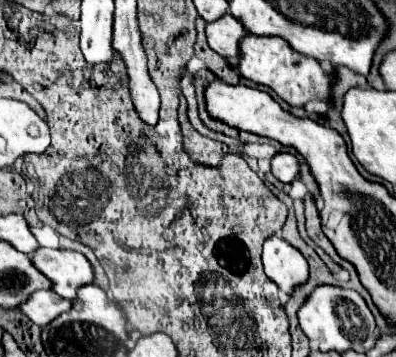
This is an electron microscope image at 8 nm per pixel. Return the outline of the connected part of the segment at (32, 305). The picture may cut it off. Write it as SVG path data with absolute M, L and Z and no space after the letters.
M34 291L34 295L30 295L18 309L38 327L48 325L52 319L56 319L56 315L62 315L64 311L68 311L68 307L72 307L72 301L68 299L60 299L54 291Z

